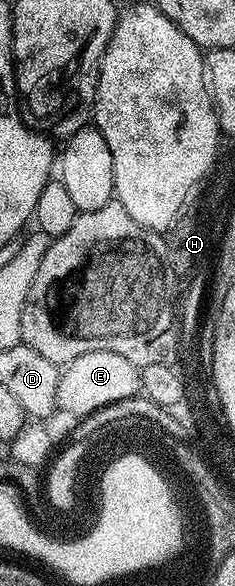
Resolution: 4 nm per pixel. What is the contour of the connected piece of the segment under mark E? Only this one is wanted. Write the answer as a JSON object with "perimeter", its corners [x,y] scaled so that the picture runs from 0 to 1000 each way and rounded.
{"perimeter":[[[396,599],[294,614],[260,628],[247,643],[247,686],[298,708],[332,712],[396,710],[400,701],[434,693],[477,691],[494,684],[528,684],[545,677],[591,672],[596,633],[511,602]]]}

